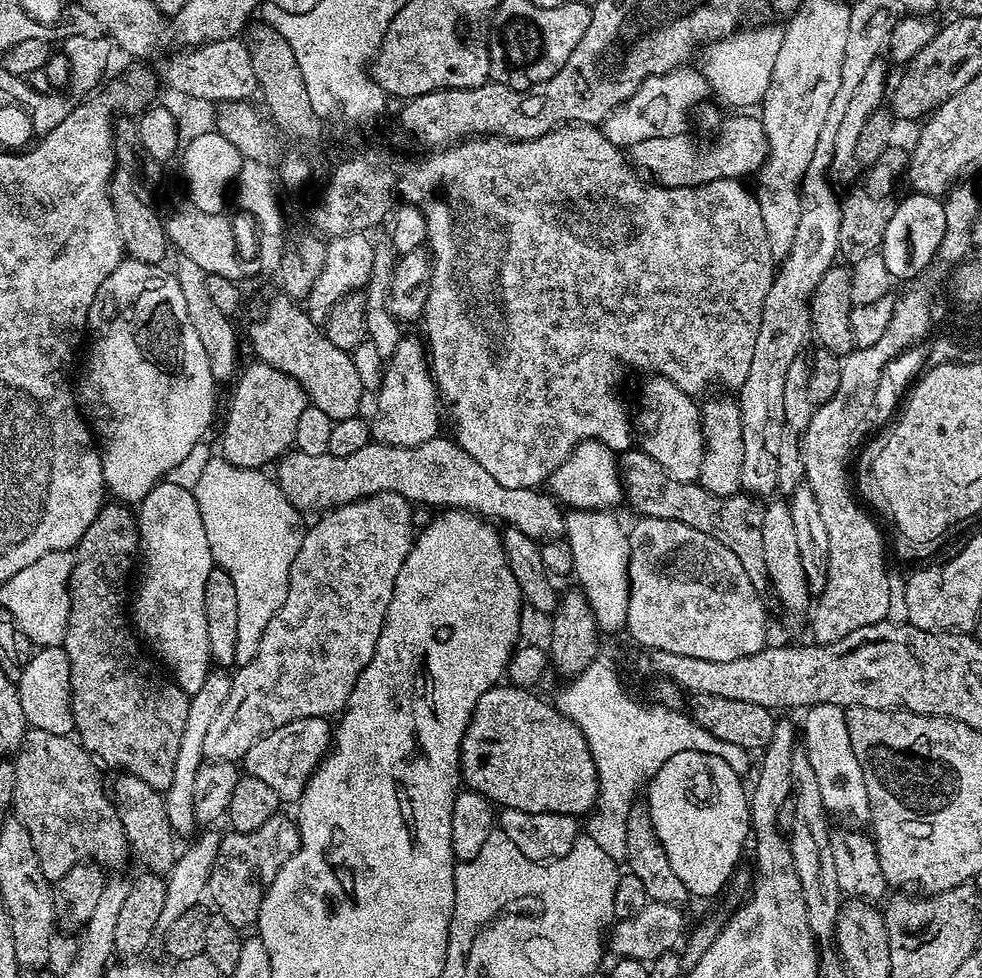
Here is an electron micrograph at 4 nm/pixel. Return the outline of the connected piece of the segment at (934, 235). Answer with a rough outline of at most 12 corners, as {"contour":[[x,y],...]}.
{"contour":[[912,192],[880,243],[893,281],[920,276],[946,232],[941,197]]}

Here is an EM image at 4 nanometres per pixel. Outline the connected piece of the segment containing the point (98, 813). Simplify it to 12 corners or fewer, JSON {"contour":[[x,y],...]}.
{"contour":[[28,728],[12,808],[44,879],[120,870],[128,839],[93,757]]}

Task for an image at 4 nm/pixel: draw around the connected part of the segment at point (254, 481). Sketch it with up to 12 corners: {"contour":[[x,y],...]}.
{"contour":[[213,454],[194,490],[238,594],[237,665],[286,602],[306,531],[259,468]]}

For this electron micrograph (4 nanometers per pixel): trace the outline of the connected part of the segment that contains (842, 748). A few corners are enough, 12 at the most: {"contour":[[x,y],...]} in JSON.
{"contour":[[815,704],[802,747],[829,813],[867,821],[845,709]]}

